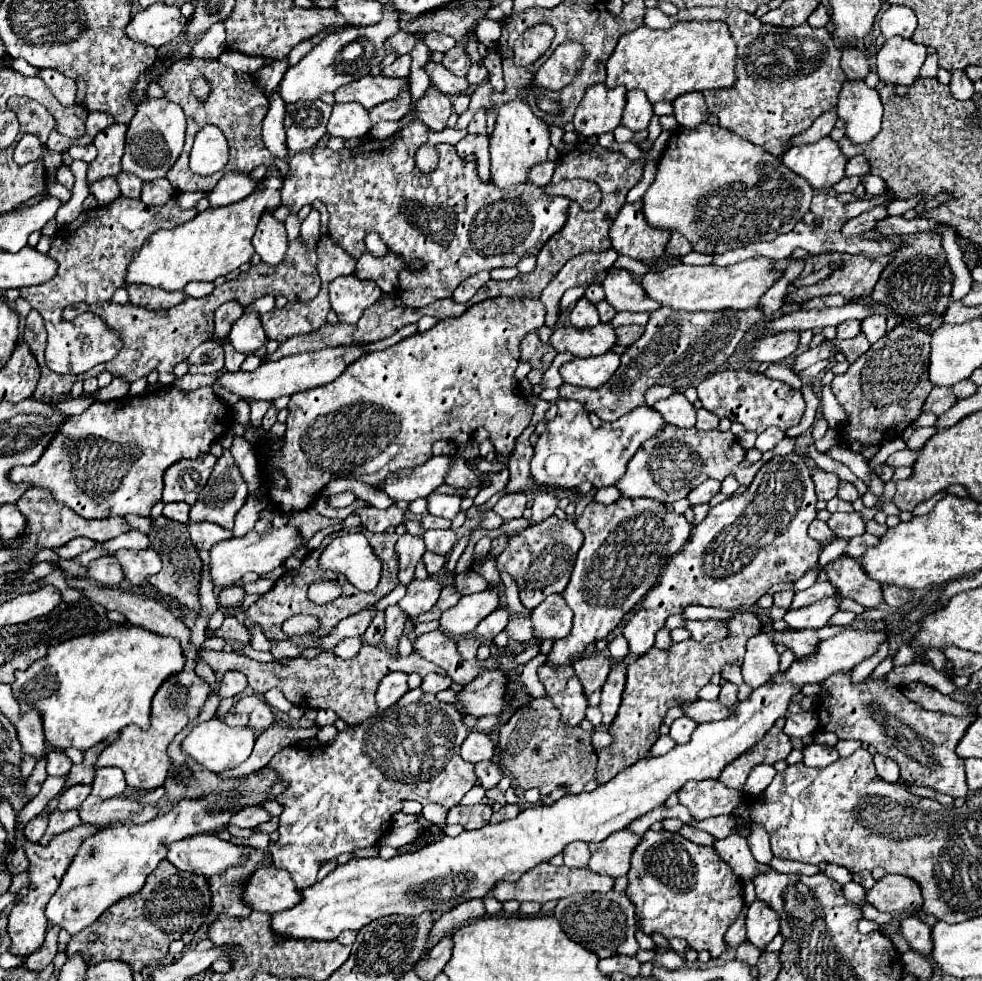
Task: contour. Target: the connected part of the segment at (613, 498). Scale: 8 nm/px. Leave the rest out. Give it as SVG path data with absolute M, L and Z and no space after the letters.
M598 489L592 497L592 501L596 503L602 503L602 505L612 505L616 503L618 499L622 499L622 493L618 489Z

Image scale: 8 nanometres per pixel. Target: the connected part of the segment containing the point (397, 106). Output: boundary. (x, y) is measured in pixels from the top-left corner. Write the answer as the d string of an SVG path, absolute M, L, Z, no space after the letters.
M402 93L402 97L398 97L398 101L390 101L390 103L376 105L368 113L370 113L372 127L376 127L378 123L384 123L384 121L398 121L408 111L410 111L410 93Z

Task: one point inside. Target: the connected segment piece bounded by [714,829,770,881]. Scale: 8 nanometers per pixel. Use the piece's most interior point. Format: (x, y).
(734, 850)

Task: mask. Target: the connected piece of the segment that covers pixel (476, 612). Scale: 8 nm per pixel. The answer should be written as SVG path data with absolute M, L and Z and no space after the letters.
M494 589L464 595L454 607L442 613L440 631L444 631L450 637L470 635L476 629L476 625L496 607L498 607L498 593Z

